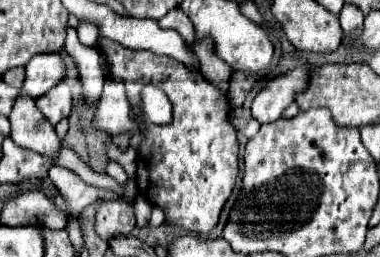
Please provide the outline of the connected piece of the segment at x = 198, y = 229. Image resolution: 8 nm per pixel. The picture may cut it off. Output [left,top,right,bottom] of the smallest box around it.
[98,39,238,235]

